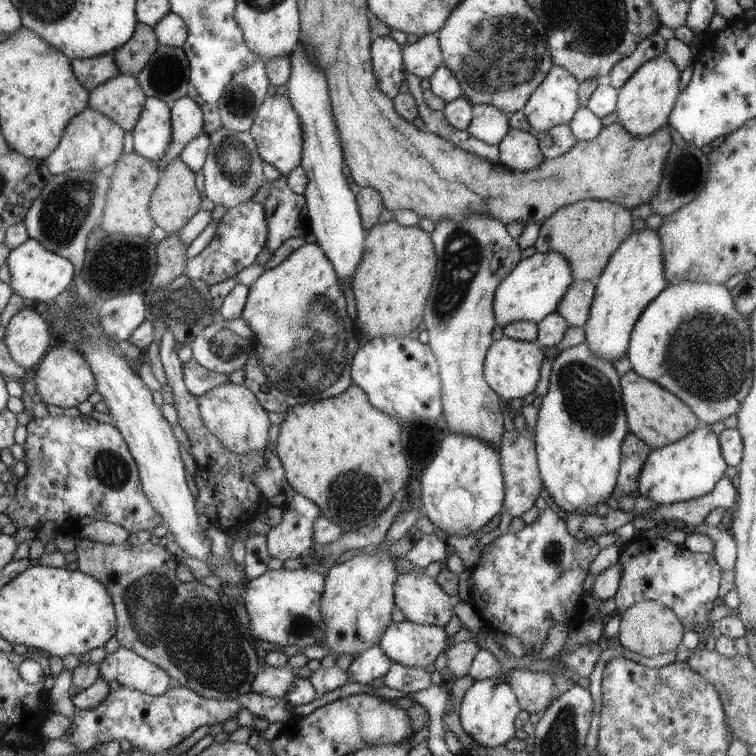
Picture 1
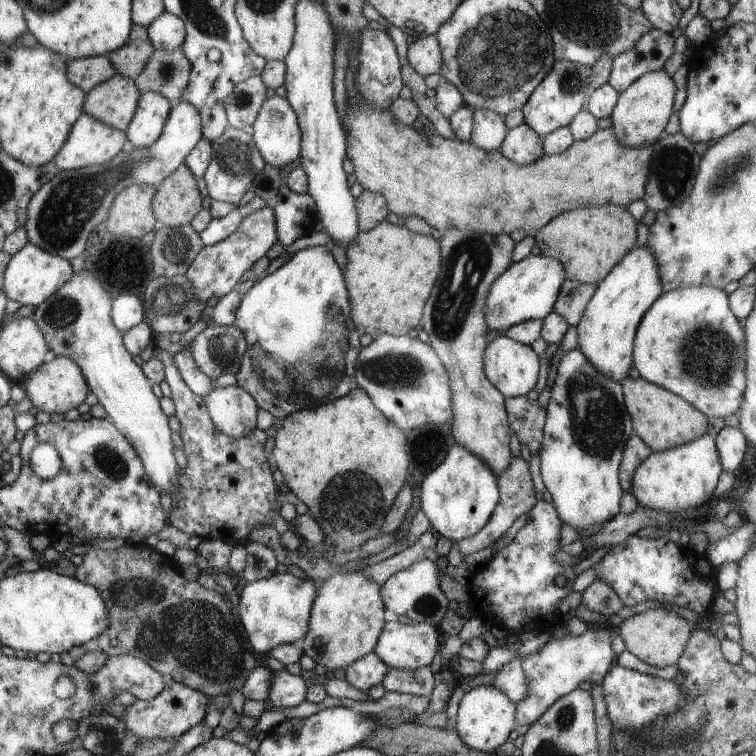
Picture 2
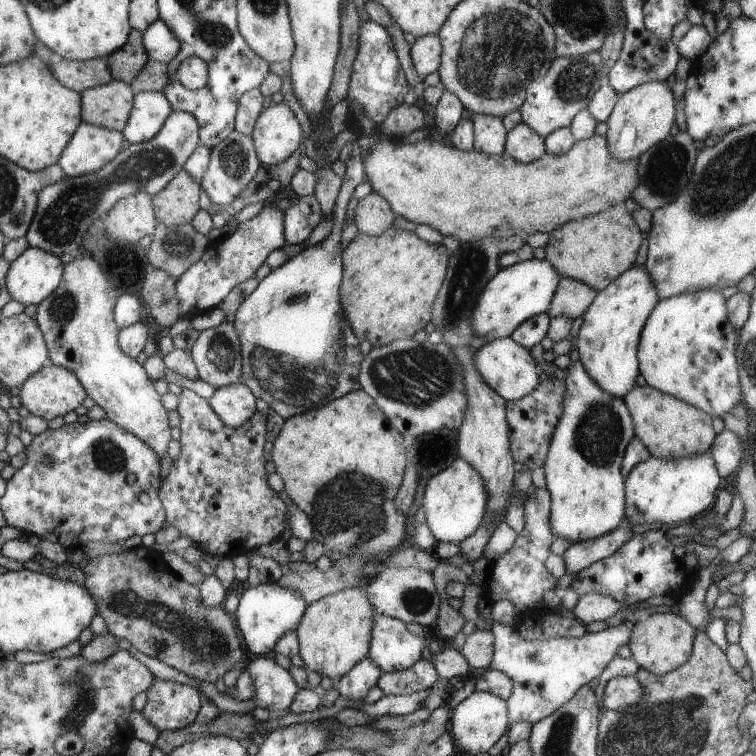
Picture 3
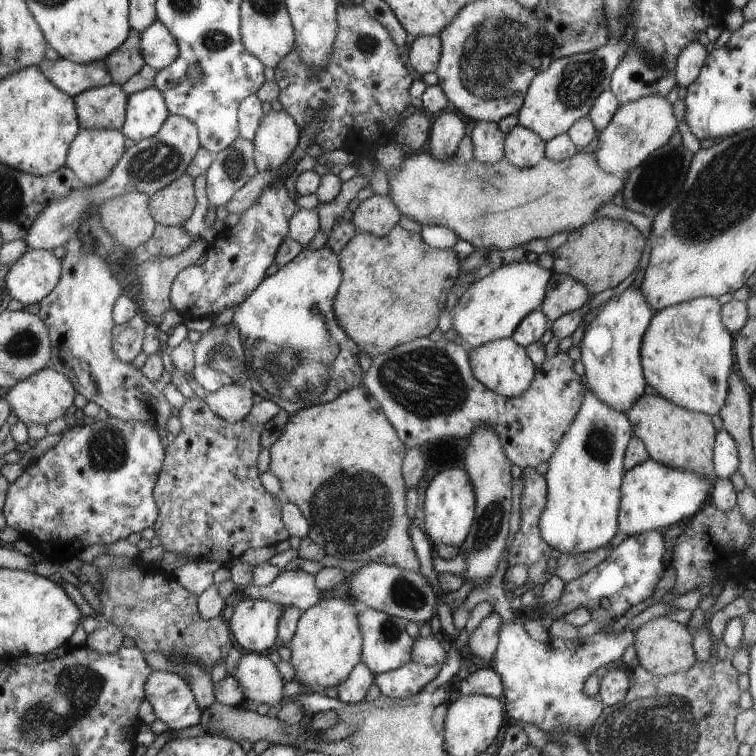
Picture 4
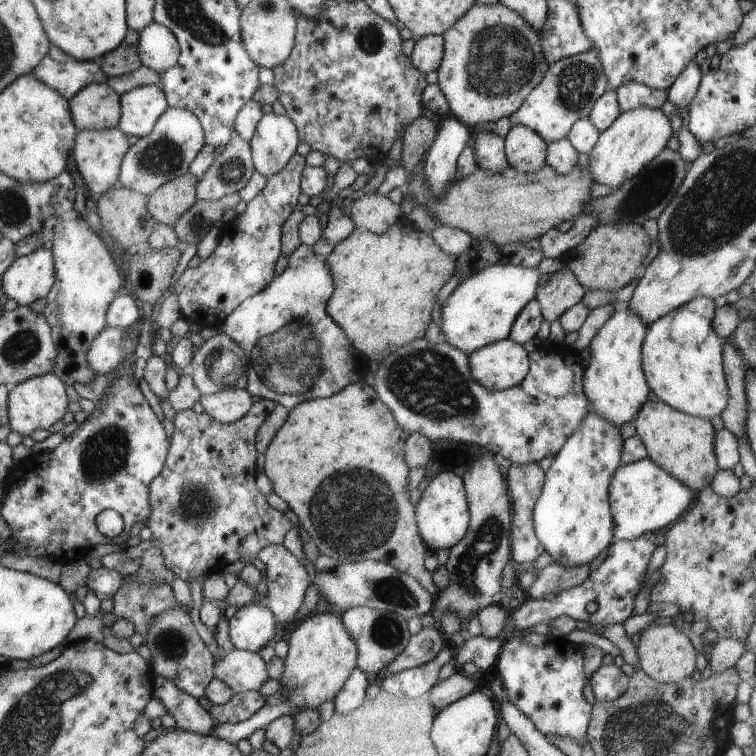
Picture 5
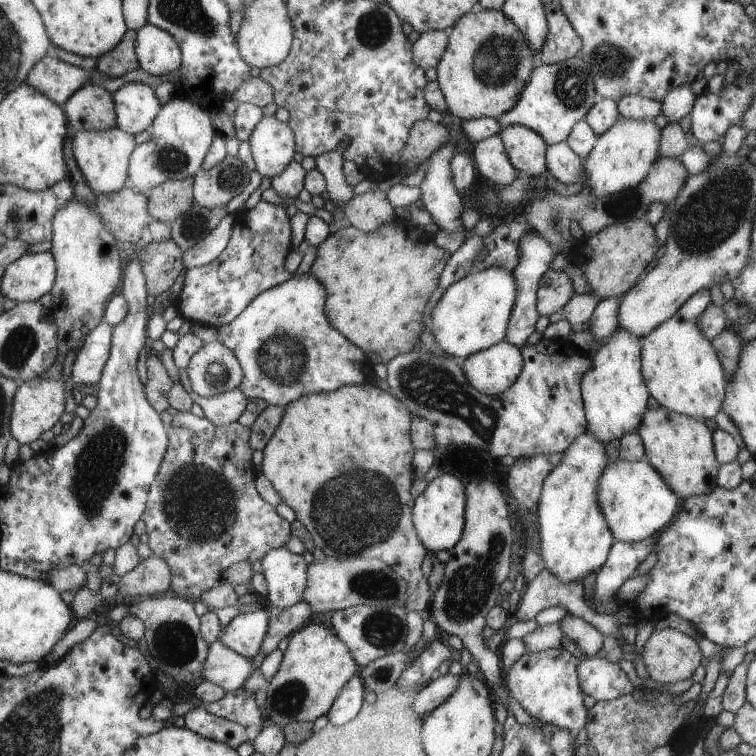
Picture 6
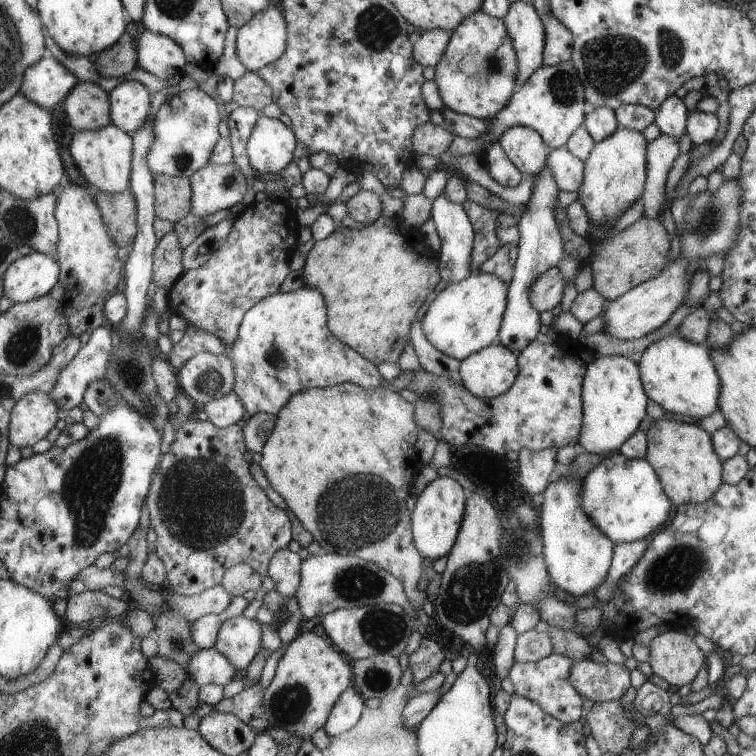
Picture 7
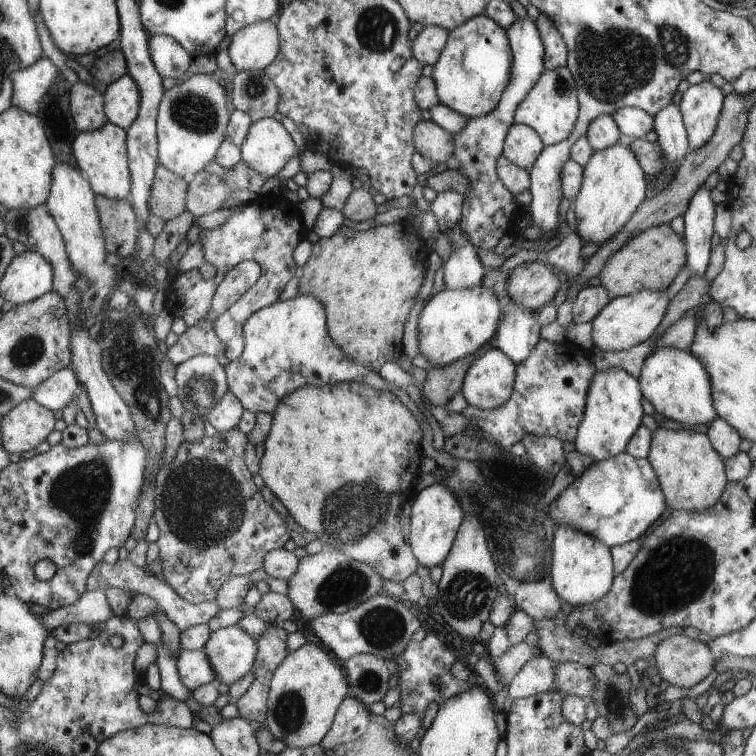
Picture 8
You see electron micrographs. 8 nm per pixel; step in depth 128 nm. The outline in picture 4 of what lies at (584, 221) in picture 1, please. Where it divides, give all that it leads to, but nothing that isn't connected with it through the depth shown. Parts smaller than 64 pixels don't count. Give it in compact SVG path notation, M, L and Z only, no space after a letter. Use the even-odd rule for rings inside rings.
M606 216L596 218L592 223L571 231L566 242L550 252L554 257L551 272L574 277L582 285L586 285L594 296L606 288L618 286L626 276L636 270L646 242L644 238L643 232L630 222Z

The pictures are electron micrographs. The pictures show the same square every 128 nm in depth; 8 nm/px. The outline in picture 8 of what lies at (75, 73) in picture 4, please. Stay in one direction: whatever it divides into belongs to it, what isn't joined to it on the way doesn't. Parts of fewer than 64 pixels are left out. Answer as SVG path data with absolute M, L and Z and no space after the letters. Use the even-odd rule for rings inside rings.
M46 56L23 71L16 71L12 105L36 115L38 104L51 84L56 82L58 71L59 68Z

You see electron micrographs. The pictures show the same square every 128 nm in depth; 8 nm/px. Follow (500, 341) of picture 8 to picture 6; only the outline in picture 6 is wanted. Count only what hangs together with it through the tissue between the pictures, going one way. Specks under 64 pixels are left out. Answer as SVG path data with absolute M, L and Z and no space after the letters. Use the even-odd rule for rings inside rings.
M528 231L520 239L518 245L519 261L514 267L513 275L519 286L516 295L515 306L512 307L510 314L510 322L507 326L506 339L510 344L521 348L529 342L530 335L536 331L536 322L540 318L540 314L536 303L539 302L538 290L539 284L544 275L550 270L550 264L557 255L552 246L548 243L548 239L542 236L538 231Z

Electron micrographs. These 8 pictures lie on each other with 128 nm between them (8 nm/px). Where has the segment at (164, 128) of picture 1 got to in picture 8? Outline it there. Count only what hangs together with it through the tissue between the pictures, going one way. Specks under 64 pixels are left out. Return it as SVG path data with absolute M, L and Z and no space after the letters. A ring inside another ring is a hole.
M122 75L107 85L104 98L110 123L128 128L138 118L142 93L132 75Z

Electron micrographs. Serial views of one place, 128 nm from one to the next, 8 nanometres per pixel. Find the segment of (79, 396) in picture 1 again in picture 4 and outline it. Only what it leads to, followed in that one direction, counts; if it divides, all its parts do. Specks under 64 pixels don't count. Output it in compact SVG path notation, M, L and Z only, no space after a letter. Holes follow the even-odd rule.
M44 368L20 381L14 388L11 388L6 396L8 404L12 406L12 412L26 426L30 424L45 424L65 416L66 410L74 404L74 398L78 394L75 385L68 376L50 368Z

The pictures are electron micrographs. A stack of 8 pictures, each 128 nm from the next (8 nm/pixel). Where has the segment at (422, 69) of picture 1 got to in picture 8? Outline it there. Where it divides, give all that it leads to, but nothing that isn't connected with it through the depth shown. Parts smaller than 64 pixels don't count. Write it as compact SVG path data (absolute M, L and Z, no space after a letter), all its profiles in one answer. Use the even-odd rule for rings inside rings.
M428 25L415 38L414 56L423 64L433 64L439 59L450 38L450 31L438 25Z

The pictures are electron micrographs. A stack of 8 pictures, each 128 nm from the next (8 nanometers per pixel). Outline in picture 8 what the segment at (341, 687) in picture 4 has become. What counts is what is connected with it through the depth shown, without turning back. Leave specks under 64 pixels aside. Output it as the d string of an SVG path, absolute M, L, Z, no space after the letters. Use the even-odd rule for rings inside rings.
M348 695L340 703L332 726L319 745L330 753L334 746L355 741L369 727L369 716L368 706L357 698Z

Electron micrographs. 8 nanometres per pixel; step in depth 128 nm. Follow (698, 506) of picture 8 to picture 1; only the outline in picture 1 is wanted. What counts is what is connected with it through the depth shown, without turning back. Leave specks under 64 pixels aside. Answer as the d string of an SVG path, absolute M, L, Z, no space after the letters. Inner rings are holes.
M636 371L627 372L620 378L629 430L639 436L640 440L643 440L651 449L675 443L700 426L699 417L675 393L656 384L655 381L640 376Z

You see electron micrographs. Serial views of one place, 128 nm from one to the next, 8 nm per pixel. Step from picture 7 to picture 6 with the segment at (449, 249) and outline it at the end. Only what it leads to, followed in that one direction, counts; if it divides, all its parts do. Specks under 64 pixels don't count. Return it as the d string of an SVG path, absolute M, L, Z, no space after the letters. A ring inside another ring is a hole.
M455 139L441 146L429 159L430 167L420 185L421 202L439 230L462 231L462 198L454 186L450 161L456 154Z

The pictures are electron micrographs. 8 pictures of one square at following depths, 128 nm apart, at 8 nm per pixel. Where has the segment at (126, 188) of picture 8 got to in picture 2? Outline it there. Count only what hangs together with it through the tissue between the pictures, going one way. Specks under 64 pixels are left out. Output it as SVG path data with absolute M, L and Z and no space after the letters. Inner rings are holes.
M84 113L80 124L72 129L72 140L64 143L64 152L55 156L60 171L73 171L82 167L101 165L115 158L126 142L123 130L104 124Z

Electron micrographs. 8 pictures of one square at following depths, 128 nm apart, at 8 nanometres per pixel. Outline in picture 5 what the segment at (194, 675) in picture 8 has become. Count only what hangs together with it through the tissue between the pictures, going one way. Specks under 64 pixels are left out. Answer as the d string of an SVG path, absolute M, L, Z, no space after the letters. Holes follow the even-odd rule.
M219 646L220 653L215 658L215 676L224 681L235 692L258 691L270 679L267 662L258 652L243 651L234 647L225 650Z

